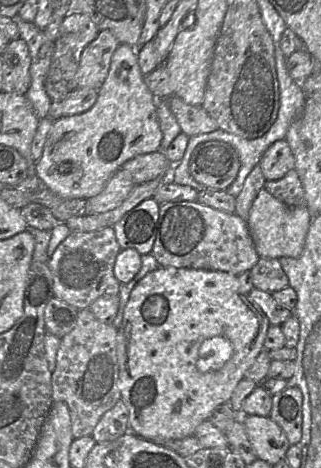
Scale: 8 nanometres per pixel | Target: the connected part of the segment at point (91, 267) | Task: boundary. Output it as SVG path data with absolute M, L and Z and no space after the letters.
M113 227L72 232L49 258L55 297L80 310L104 295L118 295L121 282L115 277L114 265L121 250Z

